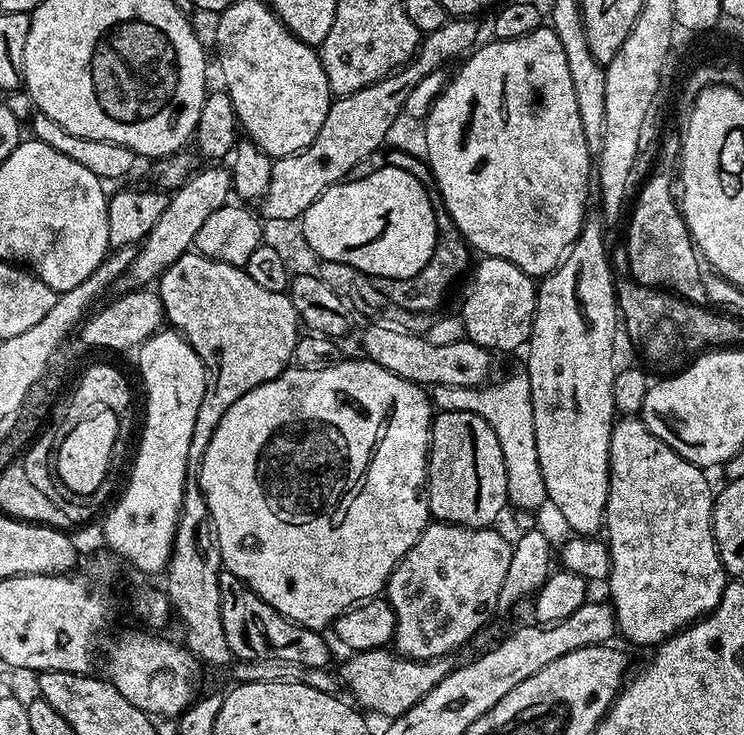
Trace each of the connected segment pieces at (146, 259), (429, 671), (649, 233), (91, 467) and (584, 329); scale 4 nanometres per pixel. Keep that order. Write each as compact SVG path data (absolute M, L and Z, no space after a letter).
M206 166L197 175L191 175L169 197L166 210L162 217L154 224L154 230L139 245L137 252L125 275L119 277L114 285L117 293L123 294L135 291L137 288L147 287L150 282L155 283L160 276L177 261L182 254L188 252L195 243L199 227L206 218L227 203L231 195L231 173L222 166Z
M375 648L349 657L344 669L339 669L338 672L343 687L345 684L352 691L351 699L361 709L369 708L380 716L388 716L387 718L401 716L406 710L410 710L410 706L414 706L427 692L434 690L434 686L438 686L438 682L442 682L442 678L446 678L454 667L453 661L450 662L451 659L448 658L412 660L388 648Z
M662 168L641 190L628 228L628 266L641 287L654 289L668 286L677 297L694 306L707 303L706 292L702 287L701 261L691 237L691 232L683 218L679 205L672 196L674 174Z
M108 408L93 410L59 441L54 452L55 478L74 495L90 495L110 476L115 440L119 434L117 413Z
M585 219L584 228L580 237L572 243L567 256L560 261L549 276L539 281L536 289L536 313L532 323L532 336L528 339L526 353L528 352L528 368L526 375L530 382L530 394L534 406L534 442L538 442L538 466L542 466L542 482L546 482L546 494L550 504L560 511L560 516L572 527L571 531L578 536L595 537L596 531L601 531L604 522L604 507L608 505L608 451L610 450L610 434L614 417L617 415L614 402L614 380L616 373L611 361L611 352L615 350L618 330L618 312L616 316L616 284L612 281L612 268L608 265L608 248L604 245L605 225L599 219Z

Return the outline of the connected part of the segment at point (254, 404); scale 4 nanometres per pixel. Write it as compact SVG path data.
M367 358L360 360L341 359L322 370L306 370L289 366L281 376L260 384L250 390L226 414L206 446L206 454L200 471L200 485L206 494L214 526L218 530L218 546L223 567L243 580L274 610L278 610L295 624L307 628L324 630L331 625L347 608L365 600L377 599L387 589L390 574L396 563L418 542L420 533L430 523L430 513L426 499L425 484L428 479L428 441L432 435L434 405L429 393L421 385L412 384L398 374L390 374L382 366Z

